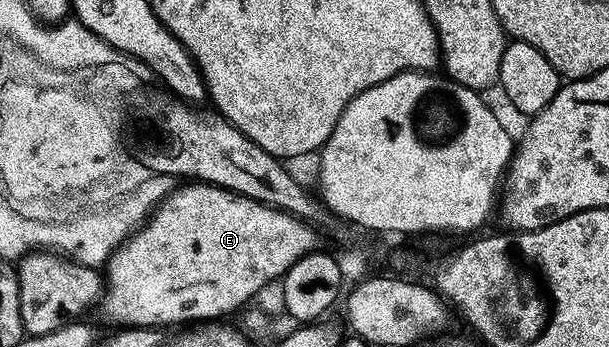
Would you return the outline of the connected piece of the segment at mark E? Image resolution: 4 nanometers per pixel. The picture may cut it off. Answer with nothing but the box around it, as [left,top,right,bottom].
[100,181,319,328]

